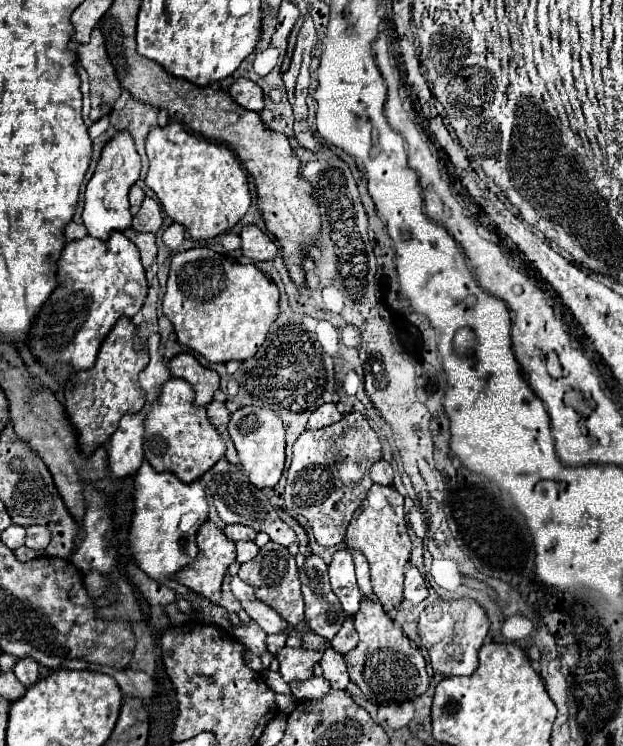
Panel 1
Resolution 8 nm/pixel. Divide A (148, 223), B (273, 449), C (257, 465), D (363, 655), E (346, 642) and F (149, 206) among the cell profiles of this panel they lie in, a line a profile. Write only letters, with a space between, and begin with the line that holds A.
A F
B C
D
E

